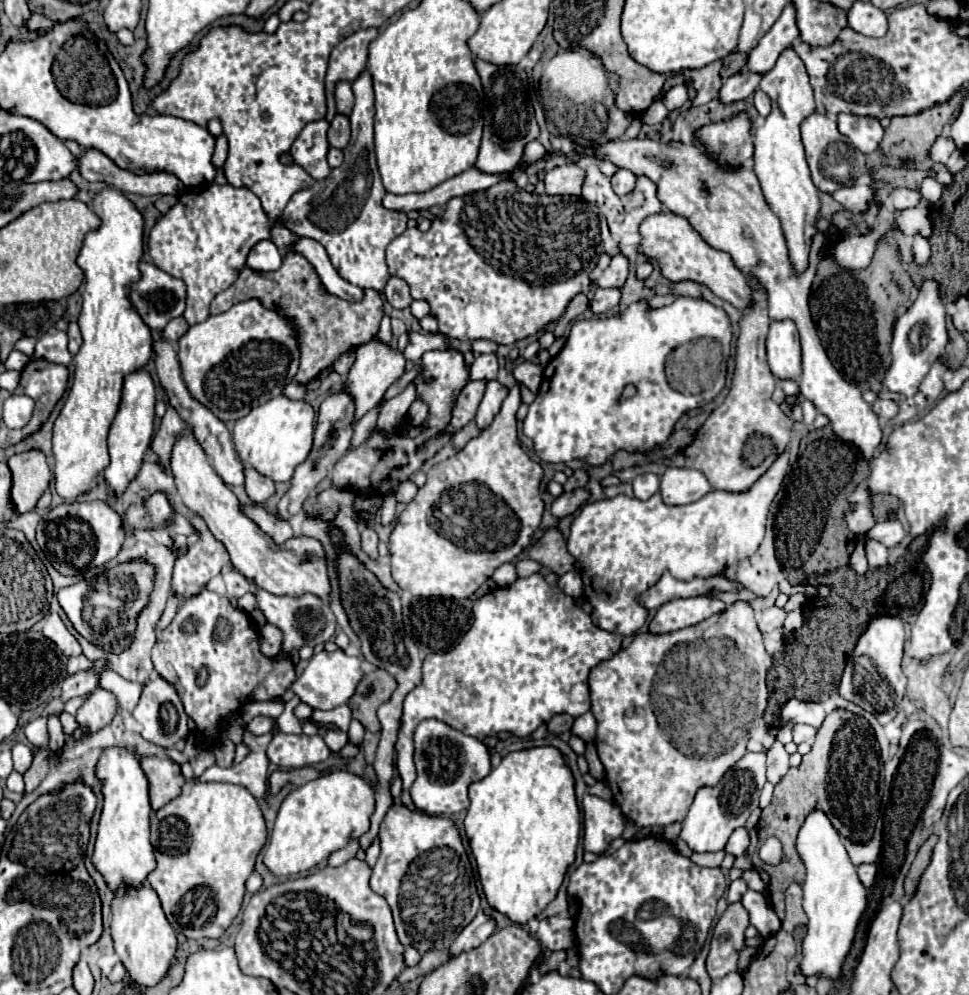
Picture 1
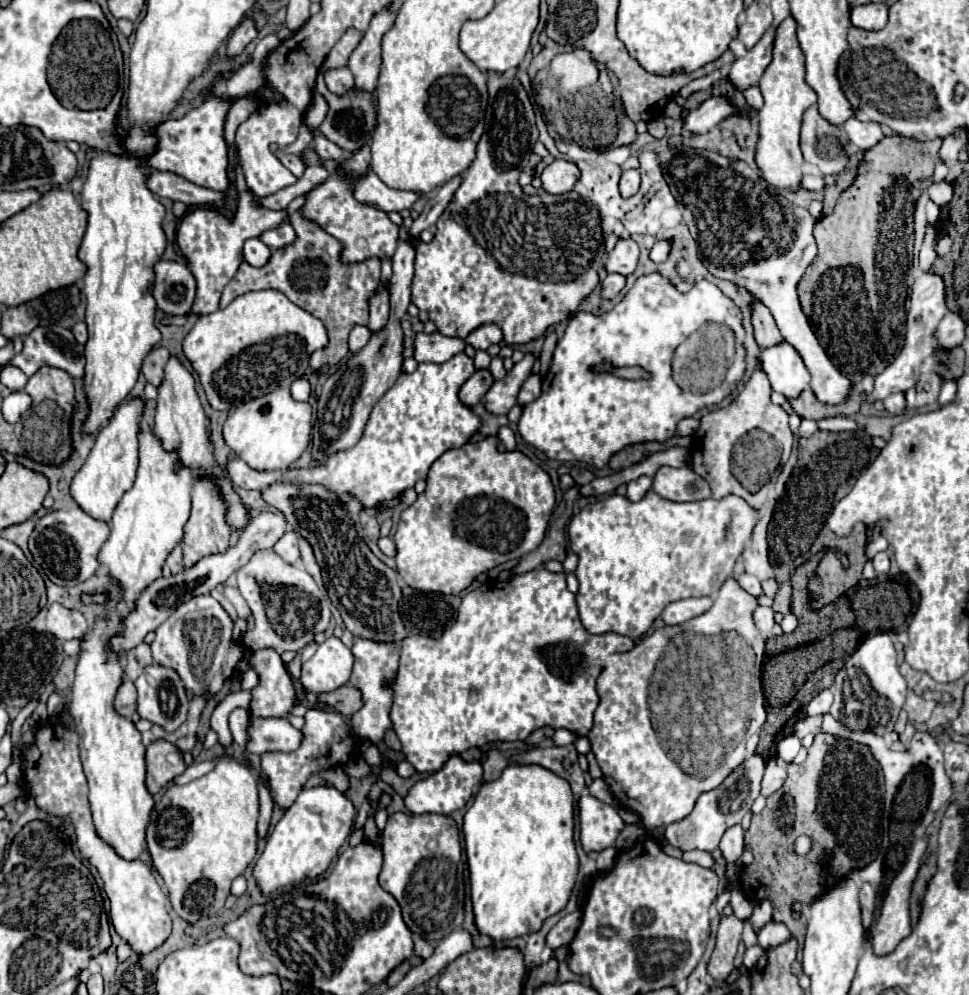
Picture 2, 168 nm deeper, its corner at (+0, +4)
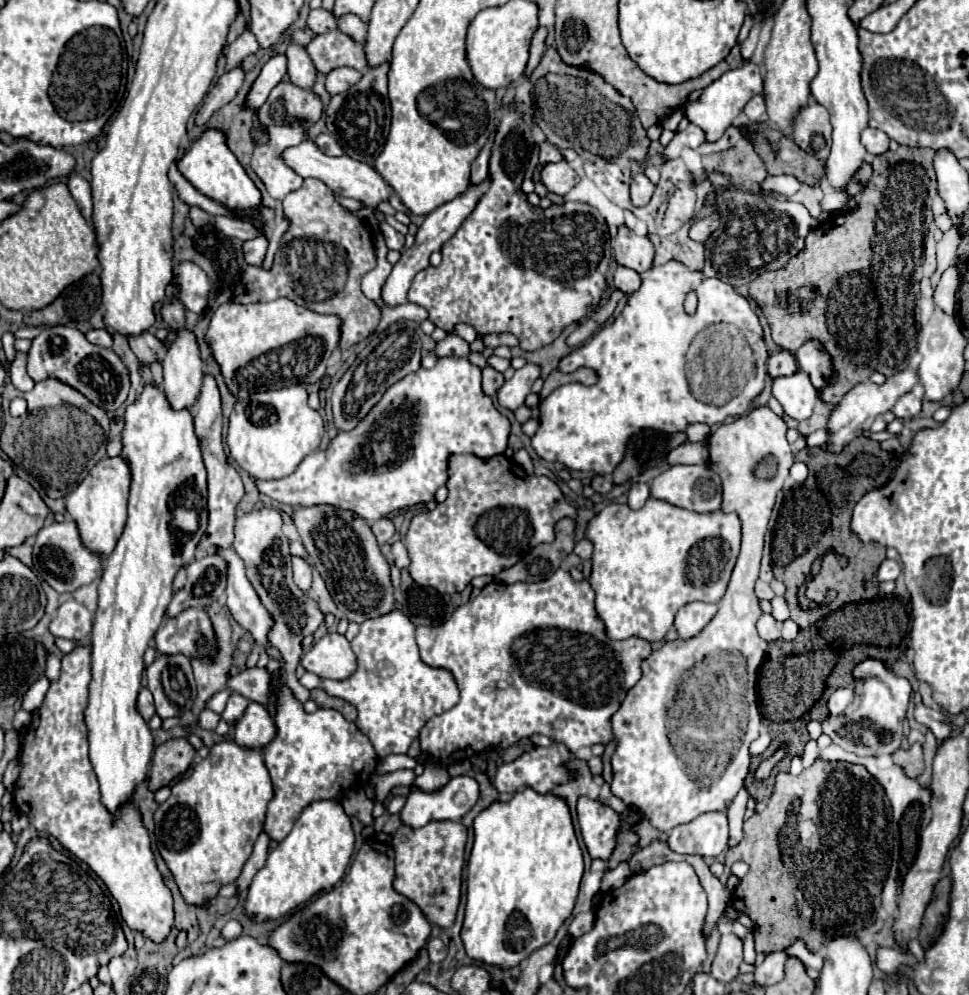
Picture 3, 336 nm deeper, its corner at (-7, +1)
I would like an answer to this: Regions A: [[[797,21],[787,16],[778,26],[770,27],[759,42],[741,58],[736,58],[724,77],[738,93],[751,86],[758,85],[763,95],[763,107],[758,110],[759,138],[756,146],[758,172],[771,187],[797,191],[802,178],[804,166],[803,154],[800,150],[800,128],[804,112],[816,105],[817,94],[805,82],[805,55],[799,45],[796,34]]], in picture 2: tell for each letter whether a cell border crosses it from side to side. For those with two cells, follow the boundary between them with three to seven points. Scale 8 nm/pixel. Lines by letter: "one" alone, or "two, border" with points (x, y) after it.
A: two, border (776, 28), (772, 39), (771, 57), (758, 79), (758, 84)

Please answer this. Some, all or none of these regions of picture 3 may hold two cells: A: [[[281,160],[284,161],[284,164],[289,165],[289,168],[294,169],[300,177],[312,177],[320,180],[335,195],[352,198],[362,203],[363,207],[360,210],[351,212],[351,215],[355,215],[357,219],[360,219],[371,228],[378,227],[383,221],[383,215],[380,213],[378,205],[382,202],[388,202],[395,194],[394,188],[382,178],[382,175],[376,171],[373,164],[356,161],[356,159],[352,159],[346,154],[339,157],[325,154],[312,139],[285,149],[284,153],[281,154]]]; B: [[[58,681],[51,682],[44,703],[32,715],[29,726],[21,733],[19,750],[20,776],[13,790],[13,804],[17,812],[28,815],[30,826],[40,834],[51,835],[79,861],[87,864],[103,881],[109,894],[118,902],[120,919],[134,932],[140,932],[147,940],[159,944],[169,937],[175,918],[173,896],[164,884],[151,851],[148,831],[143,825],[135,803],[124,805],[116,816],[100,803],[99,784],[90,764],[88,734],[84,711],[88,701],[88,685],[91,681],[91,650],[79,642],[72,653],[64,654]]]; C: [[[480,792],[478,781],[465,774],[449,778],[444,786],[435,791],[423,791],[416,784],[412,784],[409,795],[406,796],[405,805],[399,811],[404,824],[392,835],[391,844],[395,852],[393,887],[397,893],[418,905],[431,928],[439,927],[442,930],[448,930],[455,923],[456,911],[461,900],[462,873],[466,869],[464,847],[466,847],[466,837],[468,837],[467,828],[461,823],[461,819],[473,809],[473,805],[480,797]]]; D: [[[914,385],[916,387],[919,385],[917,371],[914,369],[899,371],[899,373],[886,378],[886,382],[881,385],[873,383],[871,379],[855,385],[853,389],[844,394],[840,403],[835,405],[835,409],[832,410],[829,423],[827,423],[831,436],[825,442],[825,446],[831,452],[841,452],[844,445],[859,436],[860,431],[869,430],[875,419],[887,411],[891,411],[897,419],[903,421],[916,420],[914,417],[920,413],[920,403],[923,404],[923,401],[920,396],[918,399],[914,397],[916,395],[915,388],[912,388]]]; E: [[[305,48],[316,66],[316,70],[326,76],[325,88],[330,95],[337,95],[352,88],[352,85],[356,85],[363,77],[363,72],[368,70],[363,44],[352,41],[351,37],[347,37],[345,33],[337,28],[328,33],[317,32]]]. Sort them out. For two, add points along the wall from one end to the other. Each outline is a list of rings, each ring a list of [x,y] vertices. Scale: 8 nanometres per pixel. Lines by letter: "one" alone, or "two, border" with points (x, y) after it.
A: one
B: one
C: two, border (460, 821), (449, 819), (430, 820), (426, 824), (416, 827), (404, 824)
D: two, border (913, 392), (909, 391), (902, 394), (895, 401), (891, 410)
E: two, border (362, 72), (351, 66), (344, 65), (330, 70), (325, 75)

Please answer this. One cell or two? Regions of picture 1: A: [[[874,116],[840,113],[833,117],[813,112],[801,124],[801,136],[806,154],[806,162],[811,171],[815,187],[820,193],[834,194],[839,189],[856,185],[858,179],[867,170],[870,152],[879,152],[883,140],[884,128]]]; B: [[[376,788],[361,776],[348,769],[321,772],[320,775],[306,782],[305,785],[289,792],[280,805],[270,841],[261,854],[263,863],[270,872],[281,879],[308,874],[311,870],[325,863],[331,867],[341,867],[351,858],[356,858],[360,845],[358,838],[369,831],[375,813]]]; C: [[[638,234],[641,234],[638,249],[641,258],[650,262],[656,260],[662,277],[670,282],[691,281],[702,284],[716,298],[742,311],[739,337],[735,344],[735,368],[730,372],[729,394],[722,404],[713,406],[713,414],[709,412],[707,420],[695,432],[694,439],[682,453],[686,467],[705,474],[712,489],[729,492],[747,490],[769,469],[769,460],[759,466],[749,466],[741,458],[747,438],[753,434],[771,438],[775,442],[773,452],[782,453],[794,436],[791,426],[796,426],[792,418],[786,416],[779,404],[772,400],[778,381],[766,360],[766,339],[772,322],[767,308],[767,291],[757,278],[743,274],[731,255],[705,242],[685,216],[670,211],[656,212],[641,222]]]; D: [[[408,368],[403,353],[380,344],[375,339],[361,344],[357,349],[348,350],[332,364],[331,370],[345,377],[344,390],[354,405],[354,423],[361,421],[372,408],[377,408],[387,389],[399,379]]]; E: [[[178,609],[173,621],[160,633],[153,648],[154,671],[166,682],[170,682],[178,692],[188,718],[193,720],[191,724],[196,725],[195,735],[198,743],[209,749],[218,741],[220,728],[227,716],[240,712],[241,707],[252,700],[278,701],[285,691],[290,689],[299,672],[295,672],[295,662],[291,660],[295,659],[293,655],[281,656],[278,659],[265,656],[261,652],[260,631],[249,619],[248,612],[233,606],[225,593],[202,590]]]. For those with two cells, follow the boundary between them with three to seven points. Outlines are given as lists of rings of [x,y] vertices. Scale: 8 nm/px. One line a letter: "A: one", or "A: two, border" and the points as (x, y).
A: two, border (835, 117), (837, 128), (868, 156)
B: two, border (357, 839), (354, 838), (343, 847), (333, 851), (325, 862)
C: two, border (747, 276), (746, 283), (751, 293), (749, 301), (742, 310)
D: two, border (354, 350), (355, 358), (345, 377)
E: one

